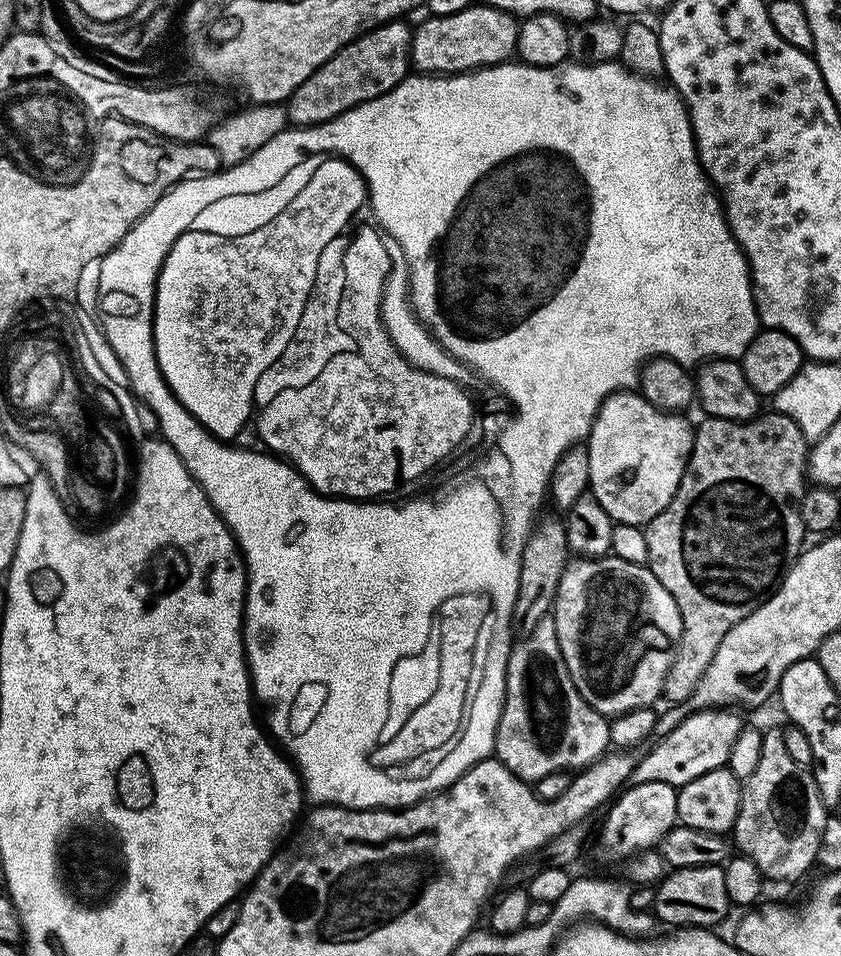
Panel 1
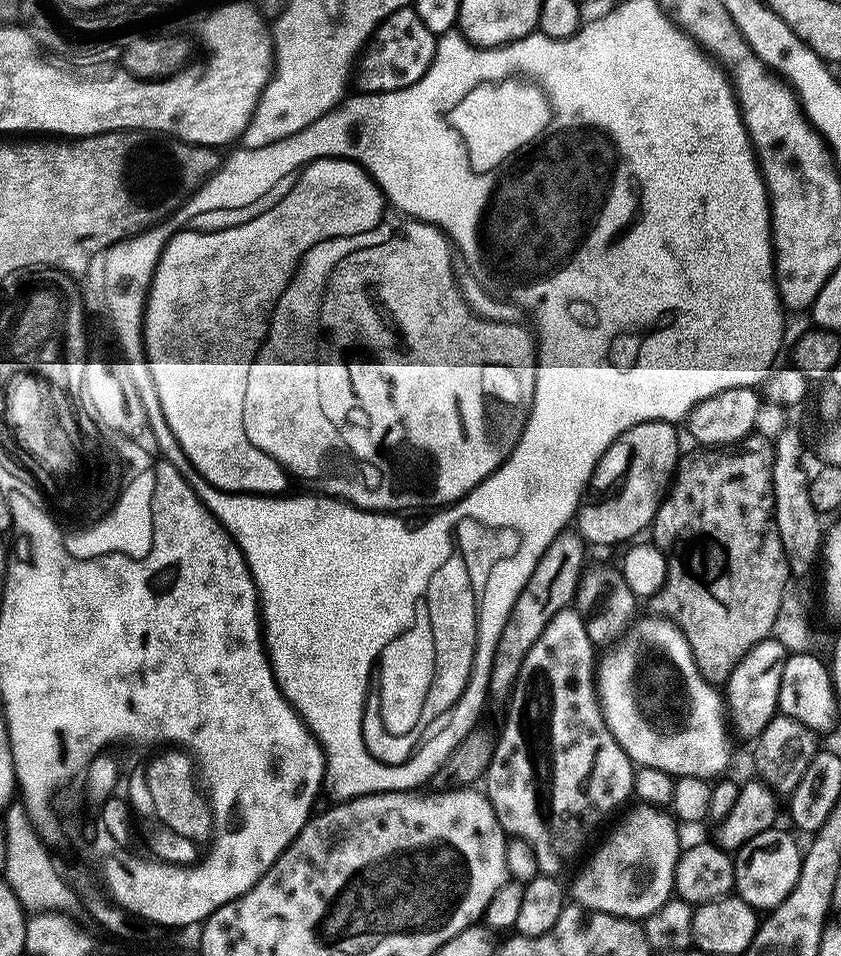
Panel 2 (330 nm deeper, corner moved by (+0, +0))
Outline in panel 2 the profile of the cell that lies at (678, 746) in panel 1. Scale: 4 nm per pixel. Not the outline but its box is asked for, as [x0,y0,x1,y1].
[724,640,788,739]

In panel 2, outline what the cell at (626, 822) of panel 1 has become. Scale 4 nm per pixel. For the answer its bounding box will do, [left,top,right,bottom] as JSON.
[570,802,682,922]

